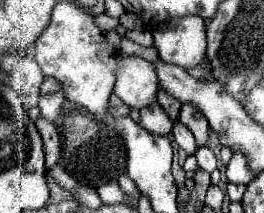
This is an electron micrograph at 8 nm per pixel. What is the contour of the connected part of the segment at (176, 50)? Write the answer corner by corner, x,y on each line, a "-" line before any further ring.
184,16
152,28
160,60
184,70
206,60
206,22
200,16

